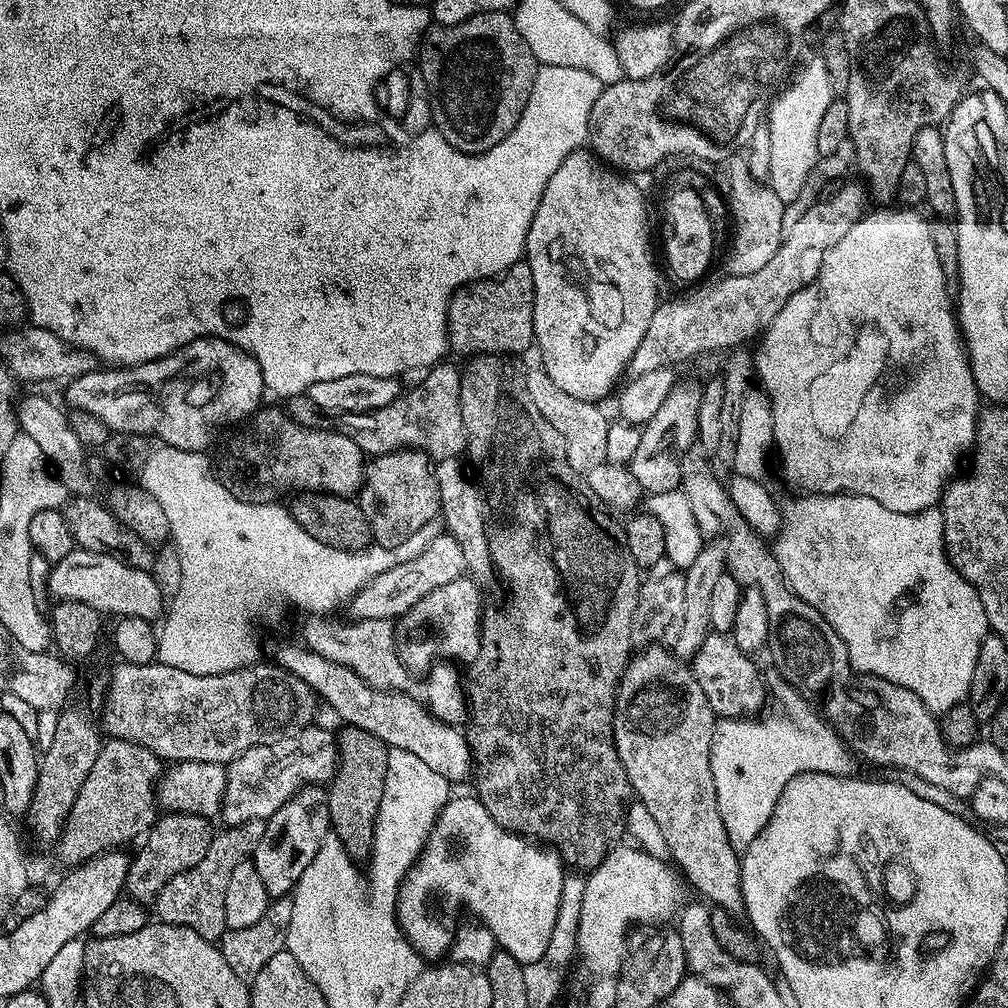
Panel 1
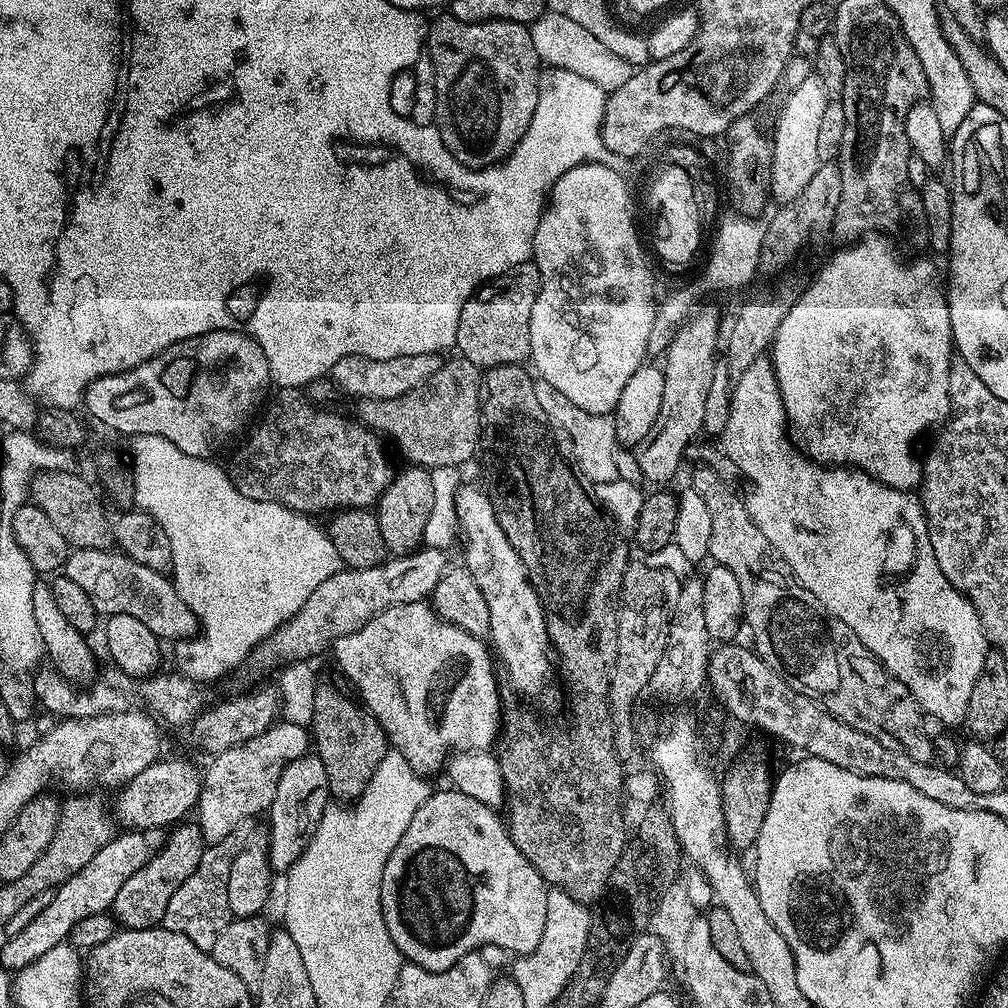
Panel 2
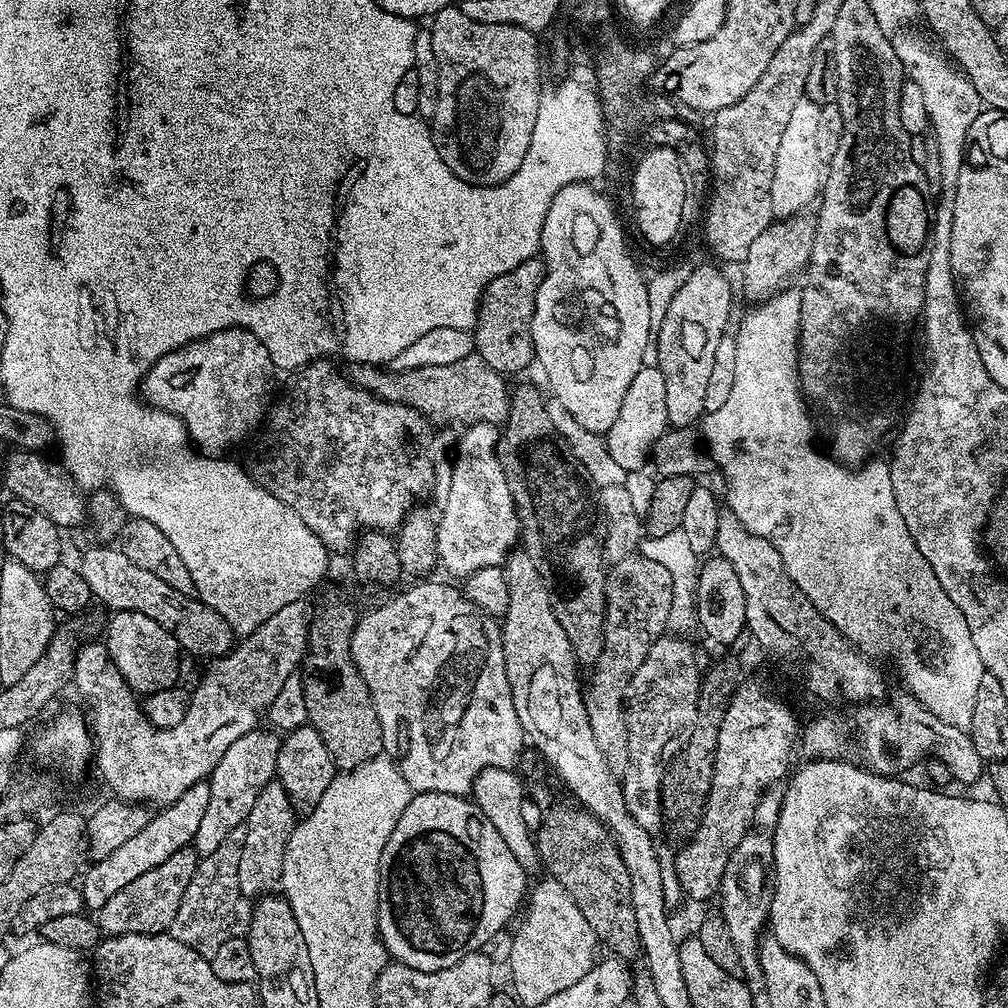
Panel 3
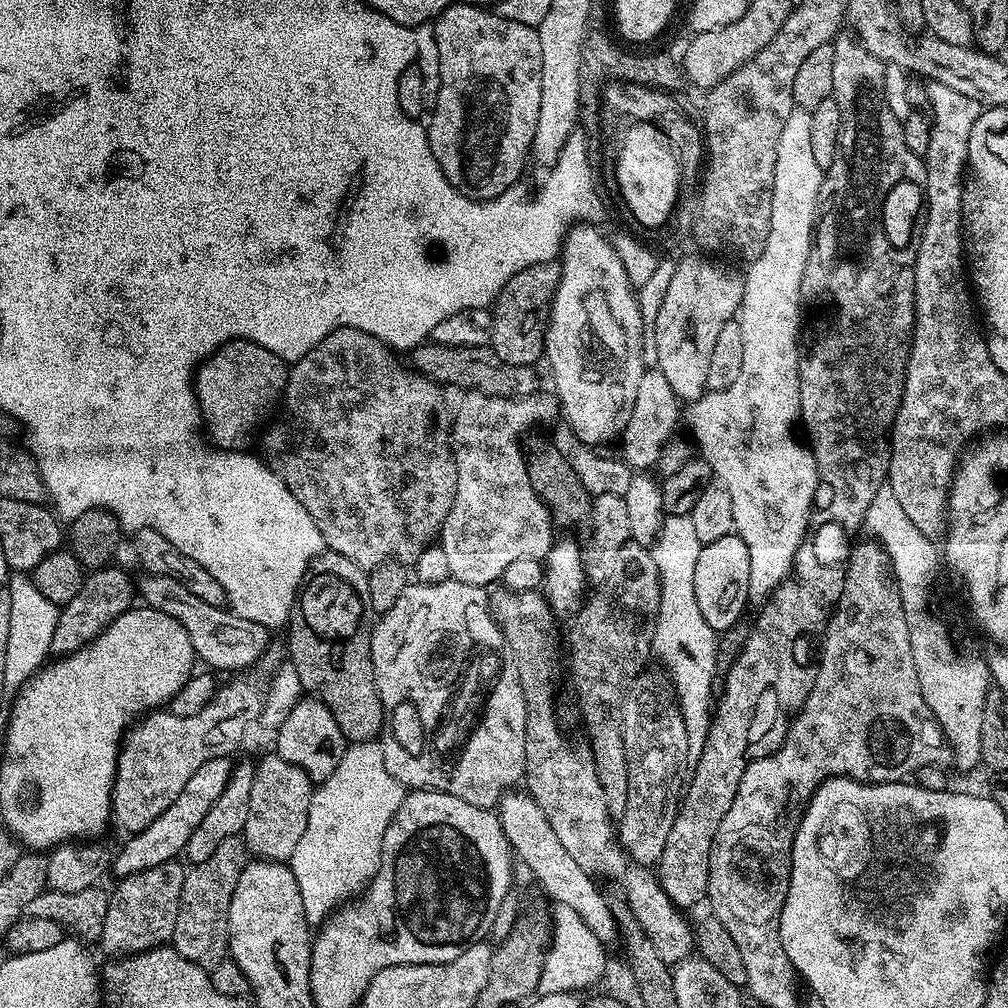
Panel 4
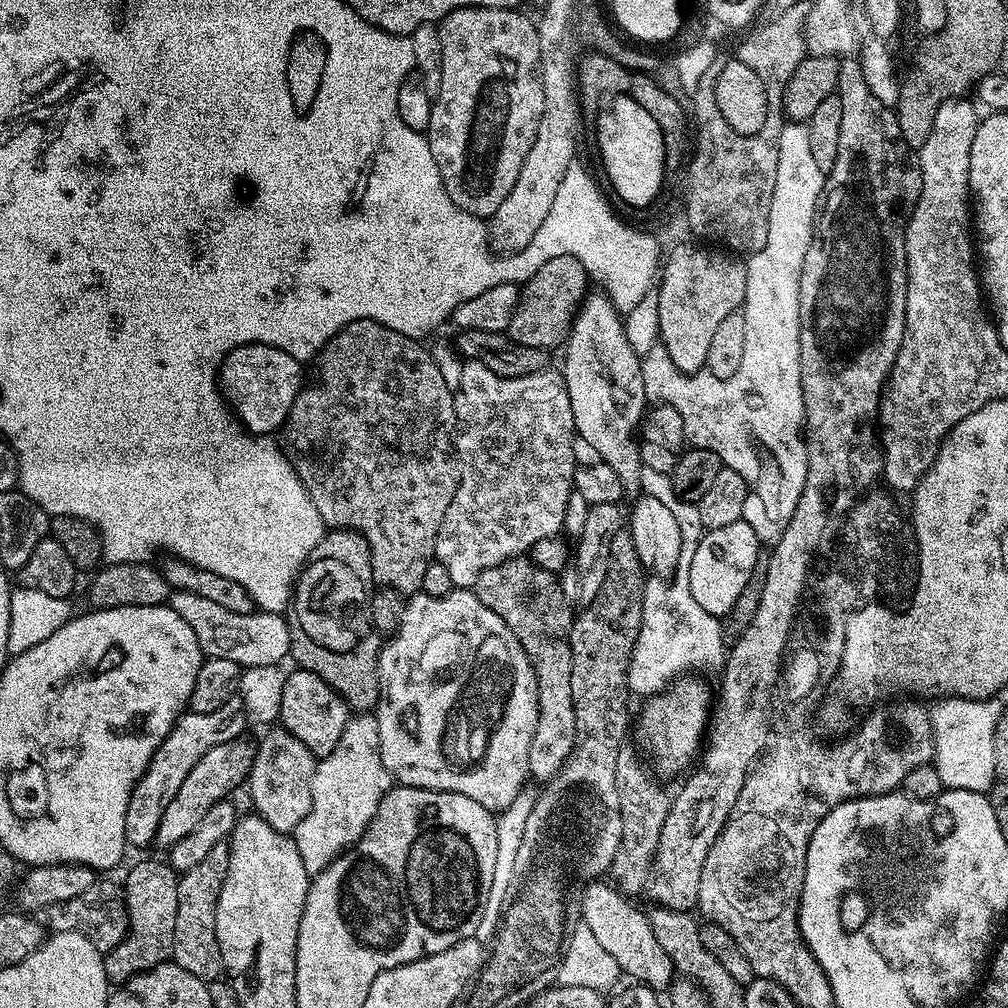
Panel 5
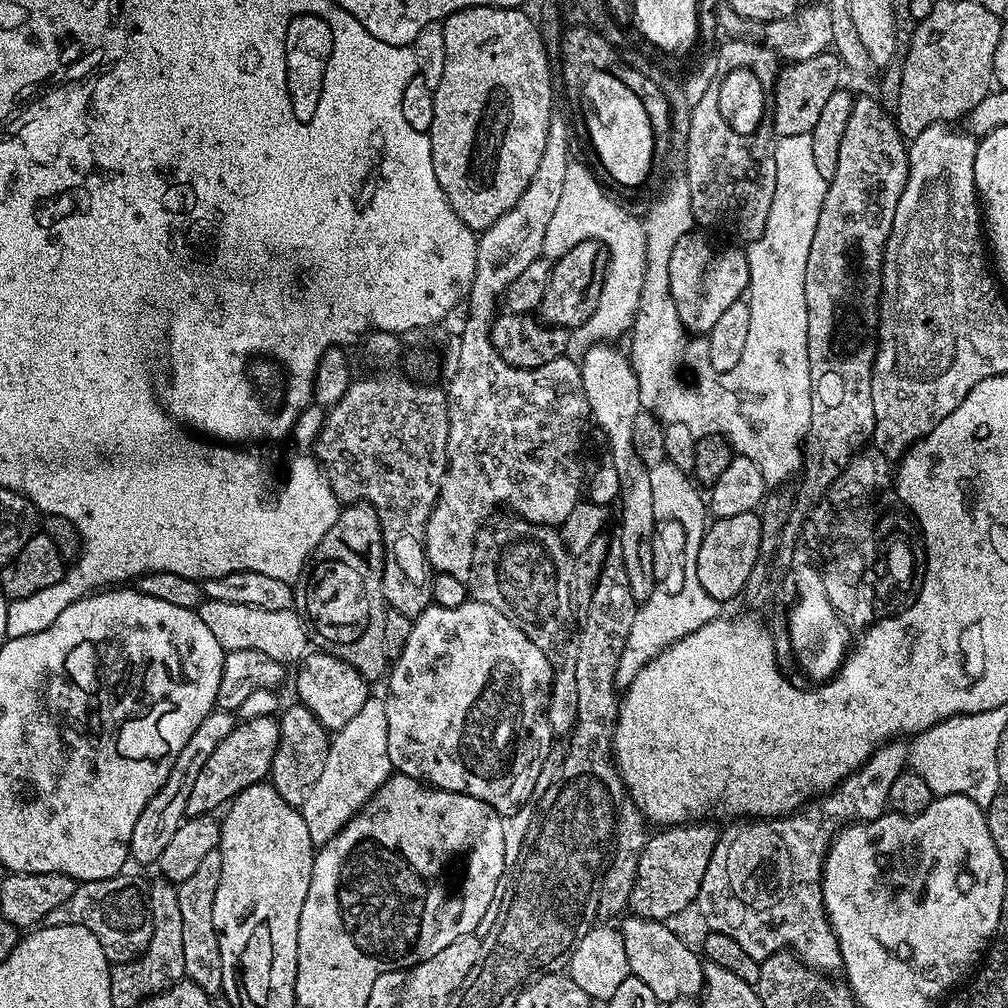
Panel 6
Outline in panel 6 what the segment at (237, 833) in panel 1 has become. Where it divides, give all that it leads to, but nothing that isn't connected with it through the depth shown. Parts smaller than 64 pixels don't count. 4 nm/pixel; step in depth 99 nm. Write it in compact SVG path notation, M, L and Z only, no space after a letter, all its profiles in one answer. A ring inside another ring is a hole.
M219 851L206 854L206 859L199 864L186 878L186 882L178 885L178 906L182 910L182 958L186 962L185 977L193 980L202 990L209 994L219 993L222 989L222 954L218 954L218 934L214 930L214 894L218 894L218 878L222 878L222 858Z

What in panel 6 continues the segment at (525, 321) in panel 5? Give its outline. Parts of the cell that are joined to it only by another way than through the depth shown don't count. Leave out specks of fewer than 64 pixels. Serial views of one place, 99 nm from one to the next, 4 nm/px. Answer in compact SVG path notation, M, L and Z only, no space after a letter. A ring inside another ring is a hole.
M598 240L578 242L578 246L559 256L553 263L552 277L538 309L539 319L543 323L569 330L579 330L583 324L589 323L597 315L600 307L600 295L607 267L606 249Z

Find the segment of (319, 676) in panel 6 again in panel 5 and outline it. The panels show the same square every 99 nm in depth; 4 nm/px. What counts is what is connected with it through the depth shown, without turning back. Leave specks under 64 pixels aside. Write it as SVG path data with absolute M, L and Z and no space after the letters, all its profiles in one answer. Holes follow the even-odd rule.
M299 666L293 669L285 678L279 723L287 732L294 734L294 738L298 738L298 742L302 742L313 756L323 758L338 746L338 738L342 738L342 730L346 730L349 706L318 674Z

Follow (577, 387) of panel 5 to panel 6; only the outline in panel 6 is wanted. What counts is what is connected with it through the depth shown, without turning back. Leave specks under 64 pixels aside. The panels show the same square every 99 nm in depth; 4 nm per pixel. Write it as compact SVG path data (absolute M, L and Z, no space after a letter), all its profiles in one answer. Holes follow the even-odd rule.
M597 342L587 349L580 364L580 381L588 399L591 419L604 431L608 443L611 466L618 470L618 505L620 504L620 532L622 562L626 562L626 578L630 578L630 590L637 602L648 602L652 591L658 588L654 572L654 536L658 521L654 516L653 491L650 487L651 467L638 454L632 438L632 418L642 409L638 394L638 378L632 369L632 361L623 356L616 346Z

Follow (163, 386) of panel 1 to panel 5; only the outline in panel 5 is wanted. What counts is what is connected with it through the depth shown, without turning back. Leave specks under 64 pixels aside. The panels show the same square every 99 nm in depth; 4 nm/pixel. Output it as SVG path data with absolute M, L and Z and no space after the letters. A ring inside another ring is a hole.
M247 344L230 350L220 365L218 387L223 399L236 411L236 416L247 431L258 436L272 436L279 433L284 420L294 406L301 388L306 383L301 361L296 360L286 350L265 344Z

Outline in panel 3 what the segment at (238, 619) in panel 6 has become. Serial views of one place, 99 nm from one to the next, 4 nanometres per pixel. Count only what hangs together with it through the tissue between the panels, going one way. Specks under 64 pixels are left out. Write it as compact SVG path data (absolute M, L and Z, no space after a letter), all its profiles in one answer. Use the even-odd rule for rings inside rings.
M96 546L88 548L84 557L78 561L82 578L86 578L86 586L90 586L93 597L101 600L113 613L137 612L146 614L146 618L154 618L162 630L170 630L185 653L192 656L208 656L215 658L224 656L234 647L232 627L210 606L206 606L195 595L187 596L174 586L166 586L162 578L141 570L126 558L116 546Z

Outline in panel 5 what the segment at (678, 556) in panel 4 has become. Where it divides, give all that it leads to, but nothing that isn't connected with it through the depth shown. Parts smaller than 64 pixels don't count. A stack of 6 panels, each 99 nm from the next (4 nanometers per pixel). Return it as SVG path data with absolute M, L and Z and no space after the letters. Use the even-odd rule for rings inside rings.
M688 532L681 534L681 554L670 577L672 585L665 590L664 596L648 594L644 597L642 626L632 651L630 669L631 691L635 695L637 692L640 698L667 689L674 678L686 673L684 671L696 663L704 664L709 660L719 665L725 659L726 644L717 635L721 631L721 617L714 614L700 616L702 606L698 606L698 602L694 602L694 594L690 594L690 562L694 558L694 550L698 550L699 541L696 536L688 536Z

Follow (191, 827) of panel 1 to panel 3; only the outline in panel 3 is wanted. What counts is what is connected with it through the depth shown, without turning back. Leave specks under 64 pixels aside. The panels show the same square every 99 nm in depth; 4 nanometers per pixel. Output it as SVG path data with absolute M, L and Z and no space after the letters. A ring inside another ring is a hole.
M186 846L166 862L146 870L134 882L126 882L114 898L104 901L98 909L98 923L105 937L122 934L154 934L168 932L174 922L174 914L178 914L178 902L182 902L182 894L186 894L186 886L190 886L190 878L194 878L197 854L195 848Z

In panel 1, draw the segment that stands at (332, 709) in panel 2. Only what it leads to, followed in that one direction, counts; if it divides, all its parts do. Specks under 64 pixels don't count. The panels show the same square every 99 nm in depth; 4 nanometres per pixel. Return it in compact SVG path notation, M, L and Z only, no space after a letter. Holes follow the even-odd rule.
M344 726L336 738L336 772L327 785L331 831L342 842L348 857L364 862L372 855L372 838L382 786L386 782L389 746L366 730Z

